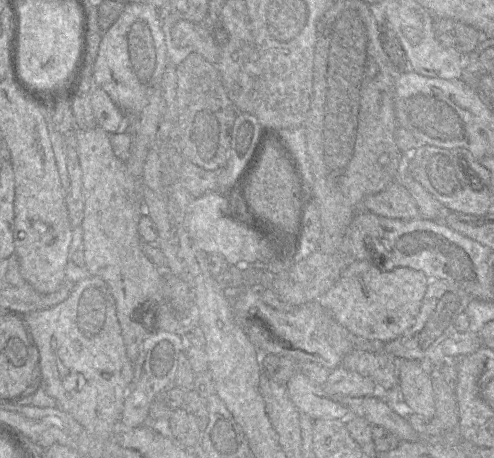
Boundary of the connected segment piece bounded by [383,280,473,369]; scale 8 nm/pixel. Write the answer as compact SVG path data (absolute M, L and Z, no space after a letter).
M430 280L415 323L403 335L384 344L383 351L395 358L419 361L428 358L434 369L439 369L448 359L442 350L443 341L455 332L457 317L465 313L473 298L456 284L446 280Z

